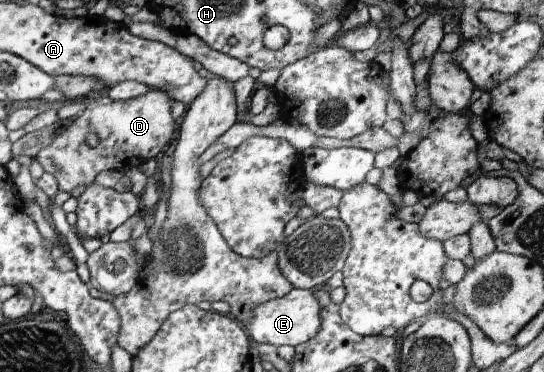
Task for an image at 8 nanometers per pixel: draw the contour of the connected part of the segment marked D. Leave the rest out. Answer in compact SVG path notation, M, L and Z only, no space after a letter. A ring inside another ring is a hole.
M149 88L146 94L130 100L114 102L96 99L75 122L62 132L53 133L52 142L34 159L37 159L43 172L55 176L60 190L70 193L76 187L93 185L100 172L126 172L134 164L154 159L172 139L174 129L176 119L172 117L172 95L162 88ZM90 133L98 136L96 147L90 147L86 143L86 137Z

